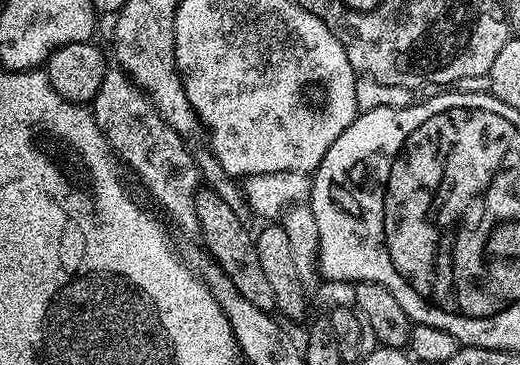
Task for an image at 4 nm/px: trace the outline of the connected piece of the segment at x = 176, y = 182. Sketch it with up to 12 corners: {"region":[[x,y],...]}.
{"region":[[112,67],[90,102],[109,150],[199,234],[200,169],[148,94]]}

